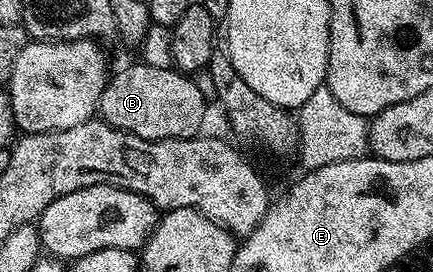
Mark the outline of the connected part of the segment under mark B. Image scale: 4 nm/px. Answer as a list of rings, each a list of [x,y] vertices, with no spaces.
[[[144,61],[125,67],[105,84],[99,104],[100,118],[144,139],[192,139],[202,134],[207,102],[194,80],[173,67],[155,68]]]

